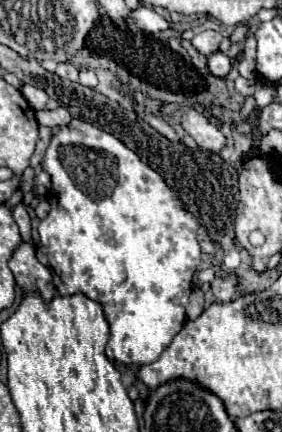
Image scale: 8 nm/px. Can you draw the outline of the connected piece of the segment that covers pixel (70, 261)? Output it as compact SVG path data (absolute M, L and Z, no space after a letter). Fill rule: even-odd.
M74 119L70 125L60 127L60 131L52 137L50 147L46 149L42 167L52 177L52 203L50 203L50 213L46 215L46 219L40 221L40 227L38 227L40 243L36 247L36 255L38 255L40 263L44 263L54 273L54 283L56 283L56 289L60 295L72 295L72 293L80 291L104 307L104 315L110 323L110 339L106 345L108 359L120 361L124 365L154 363L162 355L162 351L172 343L174 335L180 331L180 327L186 321L188 297L192 293L192 277L198 271L198 263L200 263L200 245L196 239L196 231L198 231L196 217L188 209L184 209L184 203L176 197L176 191L166 185L164 177L158 171L154 171L150 165L146 165L120 139L116 139L114 135L110 135L98 127L92 127L90 123L84 123L82 119Z

